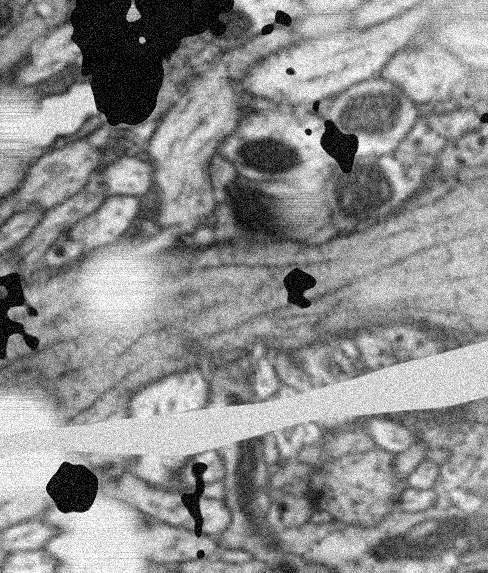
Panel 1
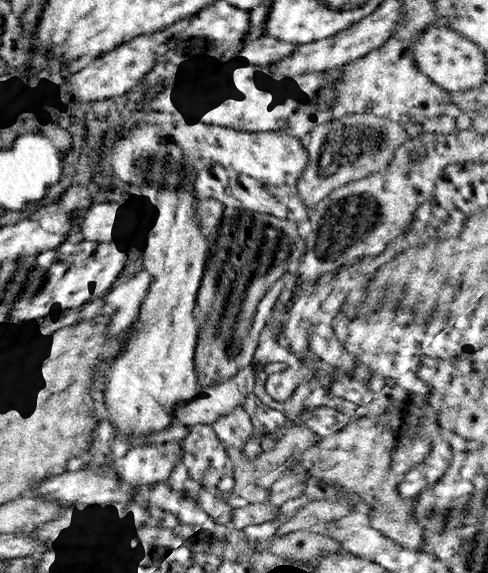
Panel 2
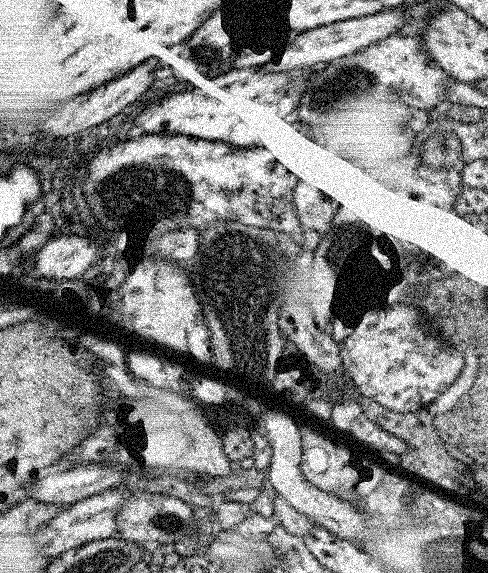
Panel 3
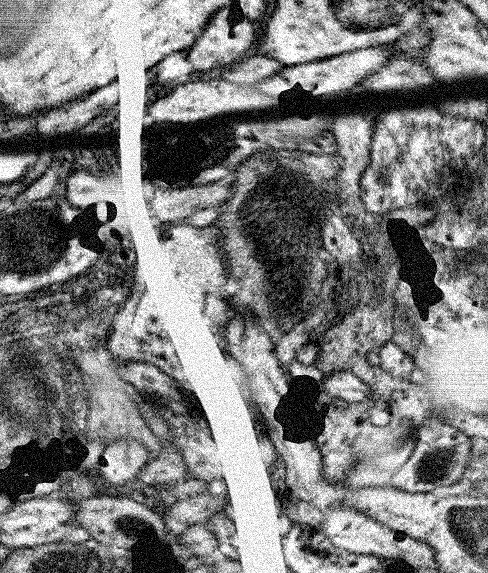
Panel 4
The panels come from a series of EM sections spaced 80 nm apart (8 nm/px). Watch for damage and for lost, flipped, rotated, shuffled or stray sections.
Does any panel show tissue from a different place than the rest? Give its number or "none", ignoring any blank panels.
none

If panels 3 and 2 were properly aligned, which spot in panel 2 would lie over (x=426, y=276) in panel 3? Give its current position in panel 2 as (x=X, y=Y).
(x=434, y=248)

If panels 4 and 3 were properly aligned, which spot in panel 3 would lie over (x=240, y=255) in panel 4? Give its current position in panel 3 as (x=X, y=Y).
(x=213, y=317)

